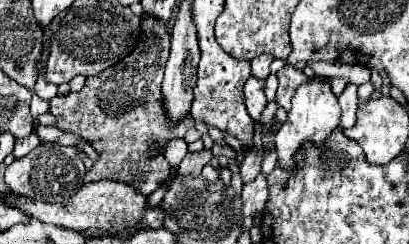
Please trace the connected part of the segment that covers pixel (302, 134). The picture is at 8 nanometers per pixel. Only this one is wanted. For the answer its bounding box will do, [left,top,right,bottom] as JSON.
[274,76,340,170]

